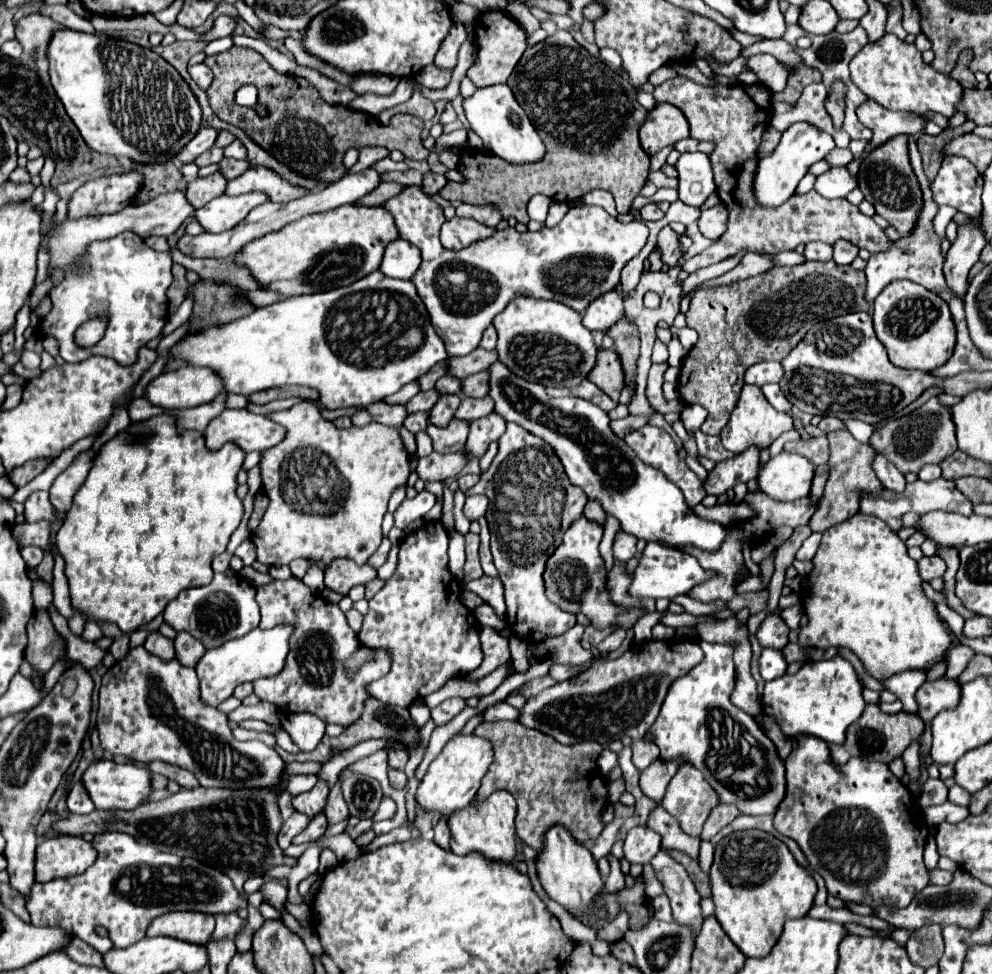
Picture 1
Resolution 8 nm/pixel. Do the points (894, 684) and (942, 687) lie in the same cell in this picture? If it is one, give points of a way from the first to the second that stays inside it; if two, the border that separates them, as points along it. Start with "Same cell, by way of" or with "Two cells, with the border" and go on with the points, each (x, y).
Two cells, with the border (918, 713), (918, 704), (915, 700), (915, 694), (917, 690), (927, 681)

